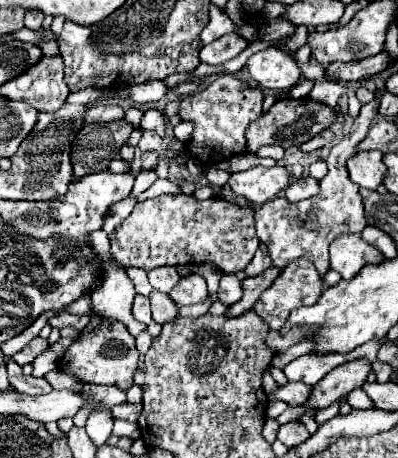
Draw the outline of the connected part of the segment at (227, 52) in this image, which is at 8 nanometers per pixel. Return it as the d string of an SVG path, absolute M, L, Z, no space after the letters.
M225 34L217 38L215 42L203 46L201 50L201 62L207 64L223 64L231 58L235 58L239 52L243 52L249 46L249 42L237 34Z

